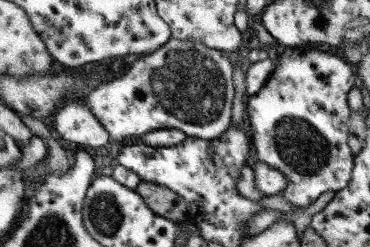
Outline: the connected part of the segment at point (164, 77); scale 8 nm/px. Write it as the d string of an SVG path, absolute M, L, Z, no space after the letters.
M170 38L161 48L142 55L131 64L123 65L124 72L115 80L109 80L92 88L86 95L86 105L95 118L109 133L111 142L129 140L130 137L143 137L155 130L177 129L187 137L201 138L207 142L220 138L231 126L231 108L235 89L231 74L233 58L220 50L205 46L195 40Z

